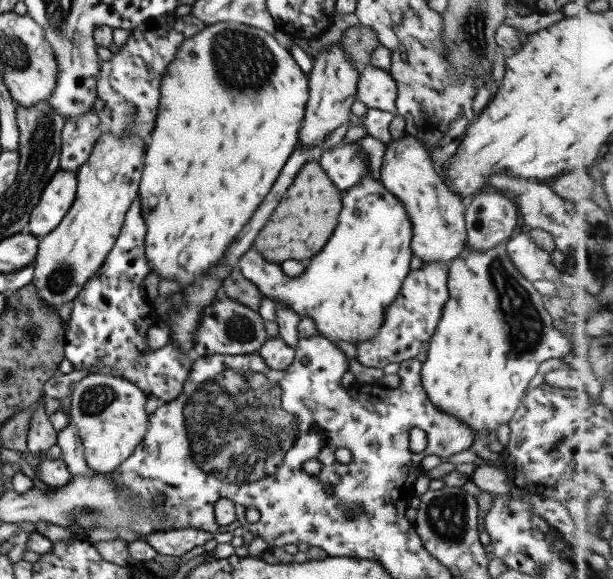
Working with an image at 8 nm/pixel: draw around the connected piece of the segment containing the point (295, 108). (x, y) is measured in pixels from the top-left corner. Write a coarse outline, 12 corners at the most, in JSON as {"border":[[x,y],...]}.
{"border":[[235,22],[159,82],[138,197],[191,288],[299,142],[307,74]]}

